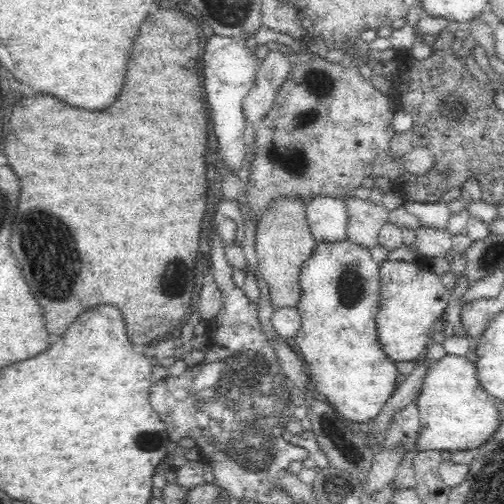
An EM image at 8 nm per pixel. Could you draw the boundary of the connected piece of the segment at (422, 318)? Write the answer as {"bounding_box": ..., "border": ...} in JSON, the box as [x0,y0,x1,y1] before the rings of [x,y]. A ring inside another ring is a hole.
{"bounding_box":[375,260,451,362],"border":[[[386,260],[379,268],[379,284],[380,310],[375,323],[380,346],[394,362],[413,361],[420,356],[432,322],[448,305],[451,291],[442,285],[441,276],[414,262]]]}

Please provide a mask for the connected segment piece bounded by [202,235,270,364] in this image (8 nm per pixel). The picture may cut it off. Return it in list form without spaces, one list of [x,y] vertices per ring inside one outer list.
[[[217,235],[215,237],[212,236],[211,245],[214,248],[208,253],[206,260],[211,263],[215,281],[222,289],[223,306],[216,317],[208,319],[206,322],[208,344],[204,349],[205,357],[202,360],[202,364],[222,362],[228,356],[234,356],[236,352],[242,352],[242,350],[252,350],[252,352],[268,350],[270,348],[268,346],[269,340],[260,325],[260,306],[246,297],[244,288],[236,286],[234,270],[232,266],[228,266],[223,244]]]

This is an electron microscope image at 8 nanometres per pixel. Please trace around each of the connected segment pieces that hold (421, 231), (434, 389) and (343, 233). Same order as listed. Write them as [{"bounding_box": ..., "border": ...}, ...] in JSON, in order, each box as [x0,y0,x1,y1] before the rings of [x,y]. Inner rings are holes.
[{"bounding_box":[413,225,453,259],"border":[[[415,225],[416,241],[413,248],[418,254],[432,258],[450,259],[453,254],[453,236],[443,230]]]},{"bounding_box":[416,354,502,450],"border":[[[447,354],[432,362],[428,377],[417,401],[421,428],[416,440],[416,450],[474,450],[486,444],[498,432],[502,417],[493,398],[479,384],[475,363]]]},{"bounding_box":[306,197,348,244],"border":[[[314,197],[308,204],[306,218],[316,243],[332,244],[347,240],[348,211],[345,200]]]}]

